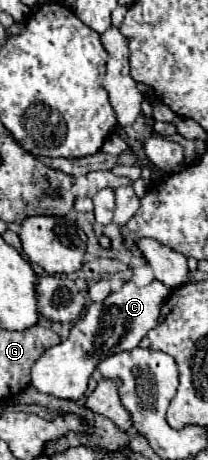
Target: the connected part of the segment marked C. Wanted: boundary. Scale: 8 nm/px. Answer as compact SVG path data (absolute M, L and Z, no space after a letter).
M127 281L121 291L111 293L101 303L91 303L85 315L73 325L69 337L47 349L31 367L31 385L39 393L47 393L67 401L79 401L87 393L87 381L97 365L115 353L135 349L139 341L159 321L163 301L167 301L169 289L161 281L151 281L147 287L137 287Z

